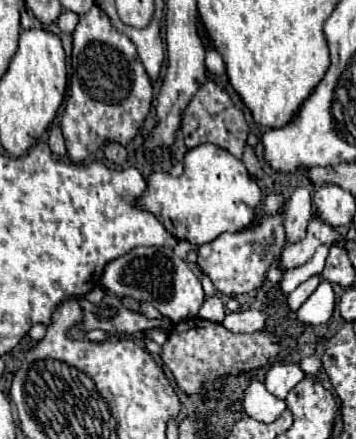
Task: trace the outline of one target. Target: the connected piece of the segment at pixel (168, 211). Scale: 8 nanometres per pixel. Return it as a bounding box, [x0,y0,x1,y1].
[137,144,261,246]

